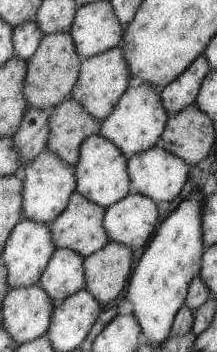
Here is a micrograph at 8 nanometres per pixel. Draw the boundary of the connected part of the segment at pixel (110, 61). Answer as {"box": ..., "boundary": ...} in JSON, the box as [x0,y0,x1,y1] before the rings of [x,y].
{"box":[69,45,133,121],"boundary":[[[119,45],[110,48],[109,51],[83,59],[78,83],[71,90],[69,97],[78,100],[87,109],[87,112],[104,121],[115,110],[122,96],[129,90],[129,84],[131,84],[133,77],[126,52]]]}

